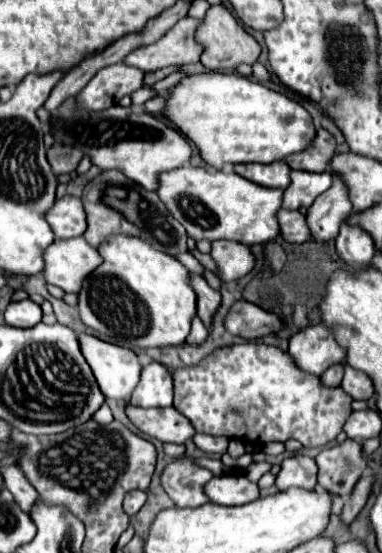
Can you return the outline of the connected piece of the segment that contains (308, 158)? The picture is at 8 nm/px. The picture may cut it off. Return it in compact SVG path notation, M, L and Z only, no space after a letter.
M316 130L316 138L312 140L312 144L302 152L286 156L284 162L292 170L326 172L330 166L330 158L334 156L334 148L336 148L336 142L332 134L328 130Z

